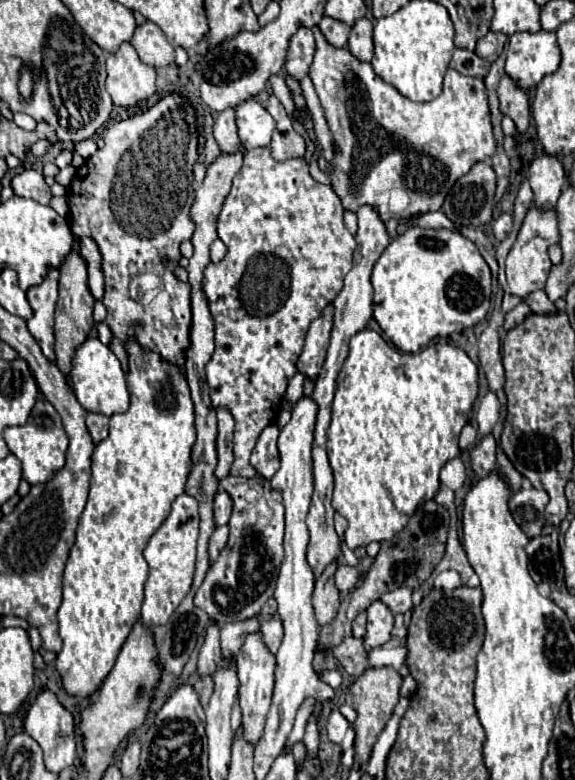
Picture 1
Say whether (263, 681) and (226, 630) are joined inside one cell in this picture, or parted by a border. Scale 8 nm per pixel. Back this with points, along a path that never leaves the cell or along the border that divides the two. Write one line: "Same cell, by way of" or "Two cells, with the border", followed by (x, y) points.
Two cells, with the border (235, 657), (237, 656), (237, 653), (241, 650), (242, 644), (245, 643), (246, 636), (252, 635), (254, 632), (260, 632)

